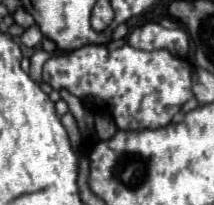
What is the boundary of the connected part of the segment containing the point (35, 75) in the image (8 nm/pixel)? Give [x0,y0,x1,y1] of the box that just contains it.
[30,49,50,81]

